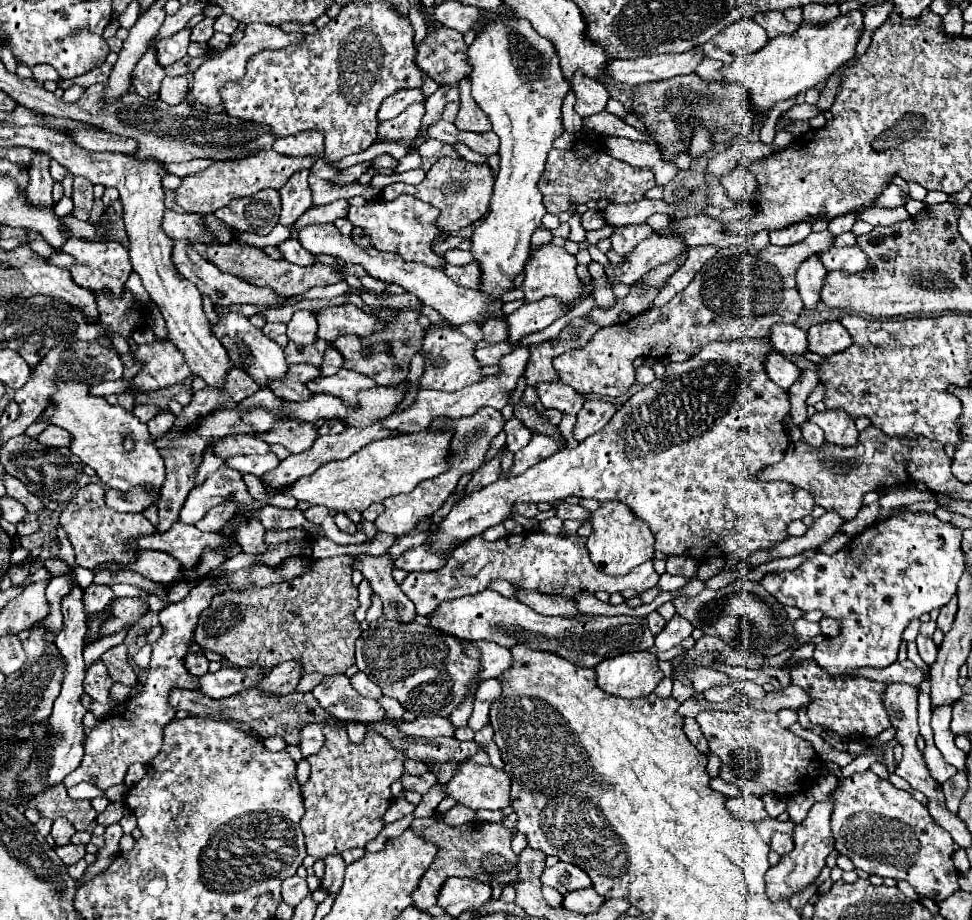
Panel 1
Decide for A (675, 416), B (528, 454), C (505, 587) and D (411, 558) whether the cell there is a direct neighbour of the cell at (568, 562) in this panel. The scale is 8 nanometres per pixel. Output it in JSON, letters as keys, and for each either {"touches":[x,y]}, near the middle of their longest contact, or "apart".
{"A":{"touches":[464,541]},"B":"apart","C":{"touches":[502,580]},"D":{"touches":[430,570]}}

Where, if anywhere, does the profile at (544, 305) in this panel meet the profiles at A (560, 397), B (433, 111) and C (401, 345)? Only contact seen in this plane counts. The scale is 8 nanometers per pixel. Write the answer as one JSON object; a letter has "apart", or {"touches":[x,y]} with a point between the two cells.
{"A":"apart","B":"apart","C":"apart"}

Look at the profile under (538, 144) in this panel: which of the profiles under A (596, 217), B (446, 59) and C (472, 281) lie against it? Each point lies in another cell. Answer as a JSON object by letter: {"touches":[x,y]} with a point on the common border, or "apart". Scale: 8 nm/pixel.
{"A":"apart","B":{"touches":[468,61]},"C":{"touches":[480,270]}}

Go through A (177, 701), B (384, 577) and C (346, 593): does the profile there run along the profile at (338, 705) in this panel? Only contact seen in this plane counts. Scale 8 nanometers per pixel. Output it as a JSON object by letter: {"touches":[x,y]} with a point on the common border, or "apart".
{"A":{"touches":[322,706]},"B":"apart","C":{"touches":[334,674]}}

